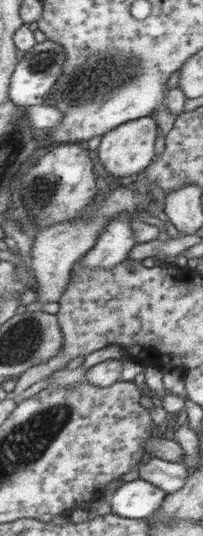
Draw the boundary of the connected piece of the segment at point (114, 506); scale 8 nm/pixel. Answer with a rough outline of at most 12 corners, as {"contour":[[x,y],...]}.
{"contour":[[138,477],[107,501],[110,513],[129,519],[152,515],[164,490]]}

